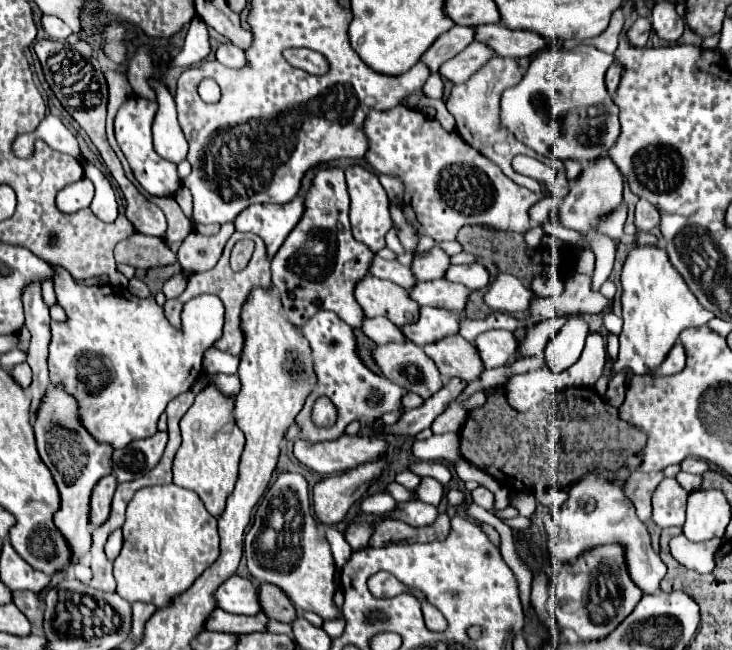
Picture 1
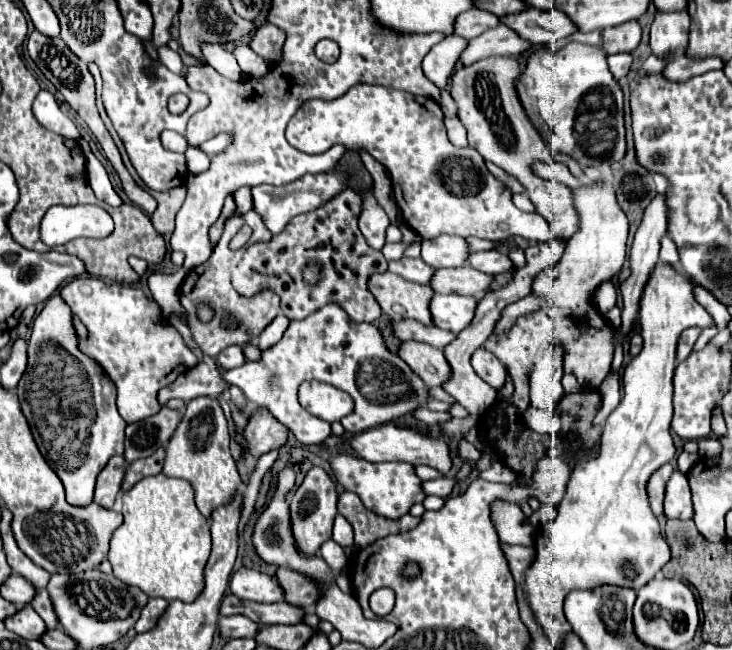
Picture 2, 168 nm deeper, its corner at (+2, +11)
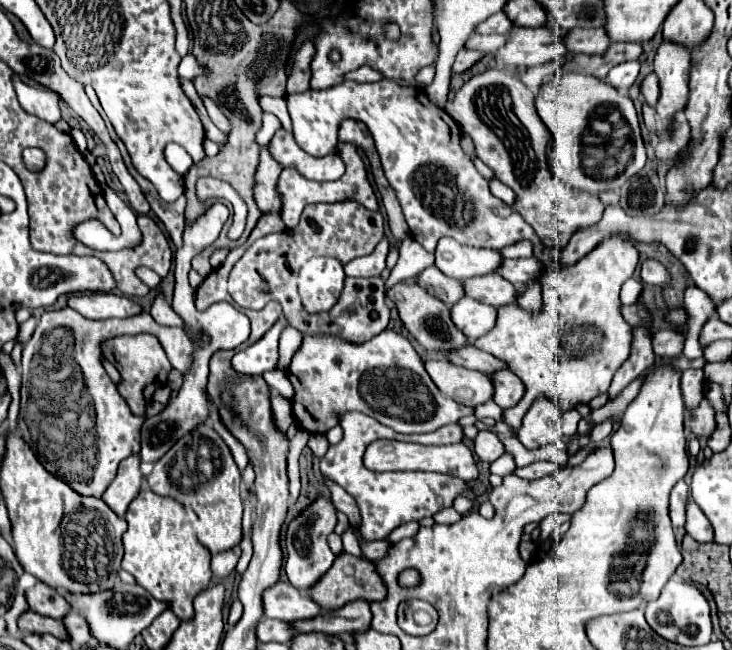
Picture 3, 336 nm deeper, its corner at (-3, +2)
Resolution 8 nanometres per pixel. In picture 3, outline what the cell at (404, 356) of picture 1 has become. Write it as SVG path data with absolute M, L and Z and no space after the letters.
M437 357L427 359L425 369L437 389L461 405L477 407L493 397L491 379L481 371L469 371Z

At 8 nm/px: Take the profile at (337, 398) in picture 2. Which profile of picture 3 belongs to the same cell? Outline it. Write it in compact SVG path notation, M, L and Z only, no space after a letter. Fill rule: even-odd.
M349 411L339 415L339 425L343 429L343 439L329 447L325 457L321 459L321 473L343 487L349 495L355 497L363 525L361 533L365 539L385 539L395 527L407 523L407 521L419 521L423 517L433 517L443 507L451 507L453 499L467 489L465 481L449 475L439 473L373 473L367 471L363 465L363 453L371 441L377 439L397 439L397 441L411 441L411 443L423 443L423 445L449 445L449 443L461 443L463 431L461 425L451 423L445 427L439 427L433 433L425 435L403 435L389 427L383 427L381 423L373 421L373 417L367 417L359 411ZM337 455L337 457L335 457Z

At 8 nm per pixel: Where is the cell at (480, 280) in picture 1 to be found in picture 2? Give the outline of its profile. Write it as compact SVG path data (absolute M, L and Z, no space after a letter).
M490 250L490 252L472 252L470 258L468 258L468 264L480 272L486 272L486 274L504 274L508 272L510 268L514 268L512 260L502 254L502 252L496 252L496 250Z

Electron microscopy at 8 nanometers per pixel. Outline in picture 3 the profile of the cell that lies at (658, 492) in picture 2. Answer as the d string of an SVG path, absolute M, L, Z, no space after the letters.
M677 481L677 485L671 489L669 495L669 517L673 523L673 529L683 527L685 523L685 501L689 497L689 487L685 481Z

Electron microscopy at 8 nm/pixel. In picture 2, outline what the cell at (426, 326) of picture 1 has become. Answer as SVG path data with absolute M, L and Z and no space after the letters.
M434 294L430 302L430 312L434 318L434 324L442 330L450 332L462 332L474 318L478 300L472 296L460 296L460 294Z

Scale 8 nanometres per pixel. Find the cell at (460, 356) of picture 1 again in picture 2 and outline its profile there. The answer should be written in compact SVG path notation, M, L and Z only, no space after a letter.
M478 348L472 354L472 368L486 384L490 384L496 390L500 390L506 384L506 368L486 348Z

